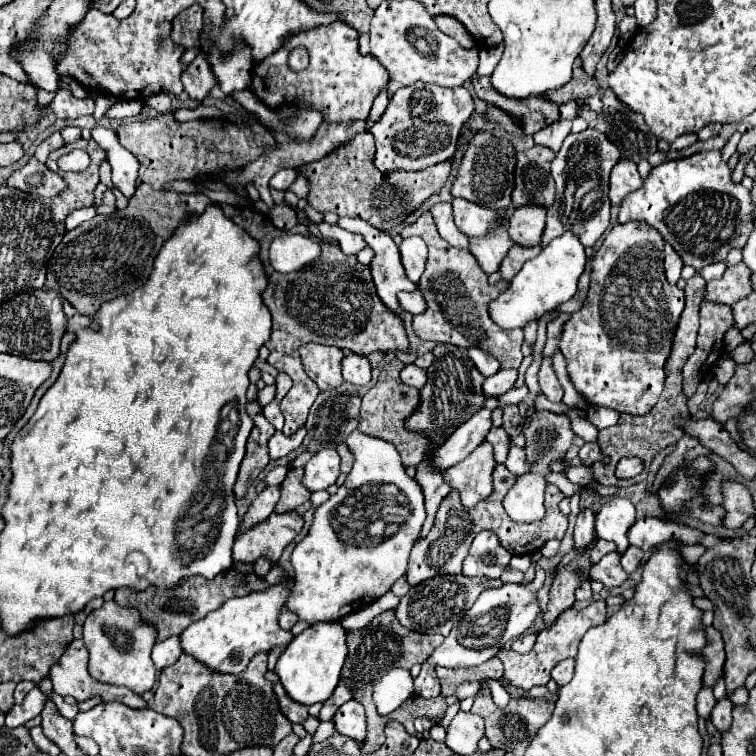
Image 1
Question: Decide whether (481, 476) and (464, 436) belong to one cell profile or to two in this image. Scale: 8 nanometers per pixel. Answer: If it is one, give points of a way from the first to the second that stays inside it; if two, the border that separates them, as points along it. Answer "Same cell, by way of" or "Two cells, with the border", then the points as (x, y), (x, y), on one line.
Two cells, with the border (443, 472), (463, 461), (481, 443), (486, 442)

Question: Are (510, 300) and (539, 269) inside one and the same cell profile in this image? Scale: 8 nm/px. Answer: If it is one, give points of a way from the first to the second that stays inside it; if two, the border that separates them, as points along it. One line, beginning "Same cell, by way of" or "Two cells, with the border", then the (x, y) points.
Same cell, by way of (532, 292)

